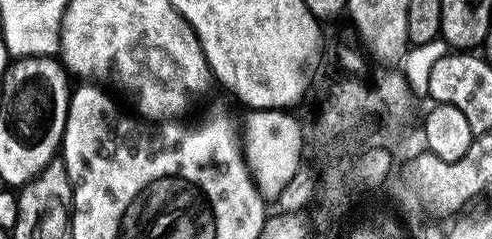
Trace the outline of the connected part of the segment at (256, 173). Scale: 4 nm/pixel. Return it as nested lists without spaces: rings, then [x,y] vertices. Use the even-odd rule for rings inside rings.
[[[249,110],[244,113],[245,128],[243,124],[243,151],[245,162],[253,174],[257,189],[266,201],[276,201],[282,194],[287,182],[303,165],[301,147],[305,140],[301,137],[301,126],[296,118],[285,110]]]

